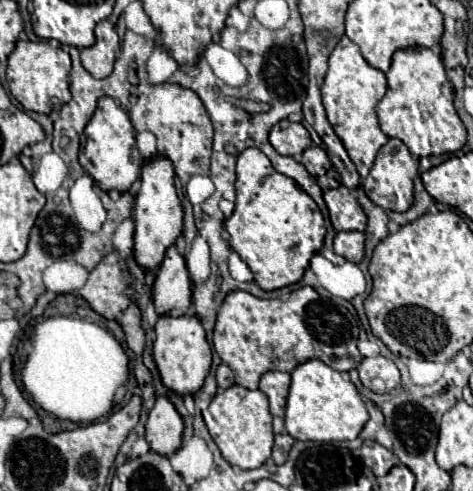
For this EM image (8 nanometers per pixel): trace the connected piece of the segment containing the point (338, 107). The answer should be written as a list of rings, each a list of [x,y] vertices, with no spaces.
[[[344,35],[328,59],[328,73],[322,85],[322,103],[334,133],[344,143],[362,179],[366,179],[370,167],[374,165],[378,149],[388,143],[388,137],[382,133],[374,111],[384,93],[386,93],[386,75],[380,69],[368,65],[358,45]]]

